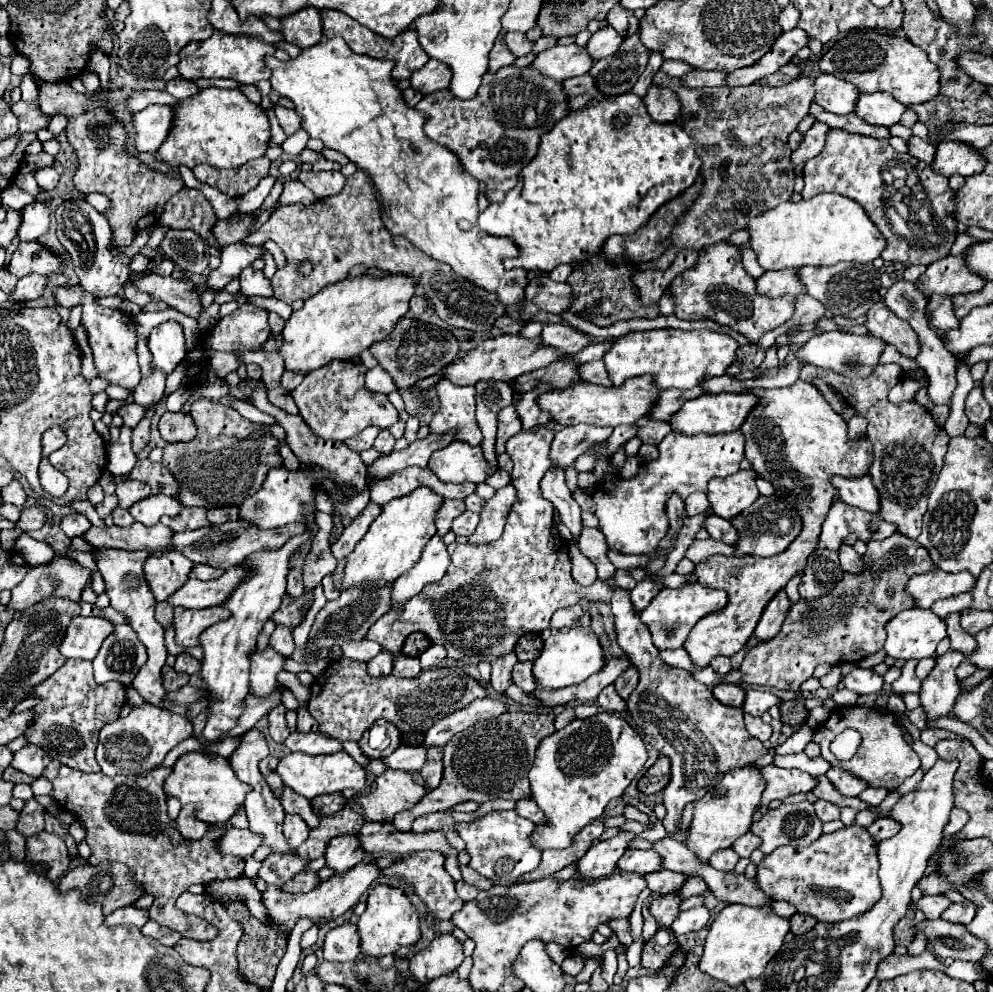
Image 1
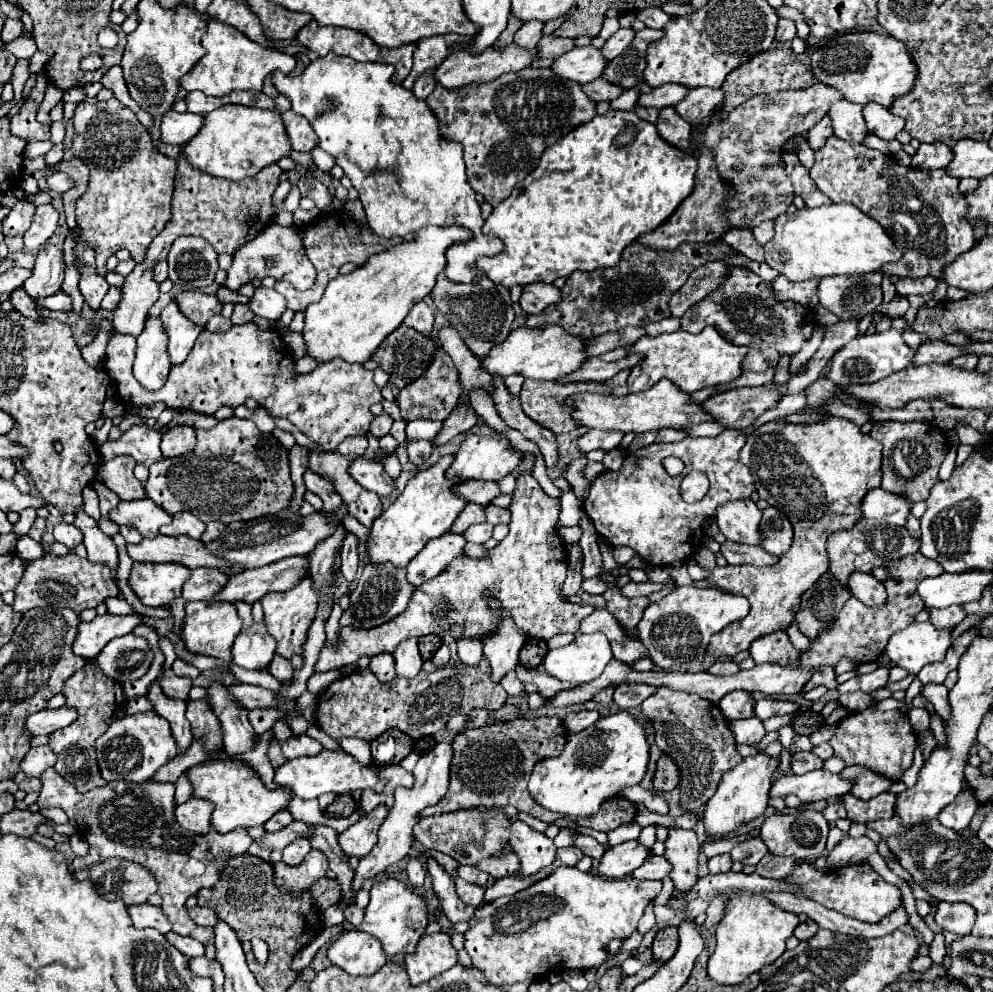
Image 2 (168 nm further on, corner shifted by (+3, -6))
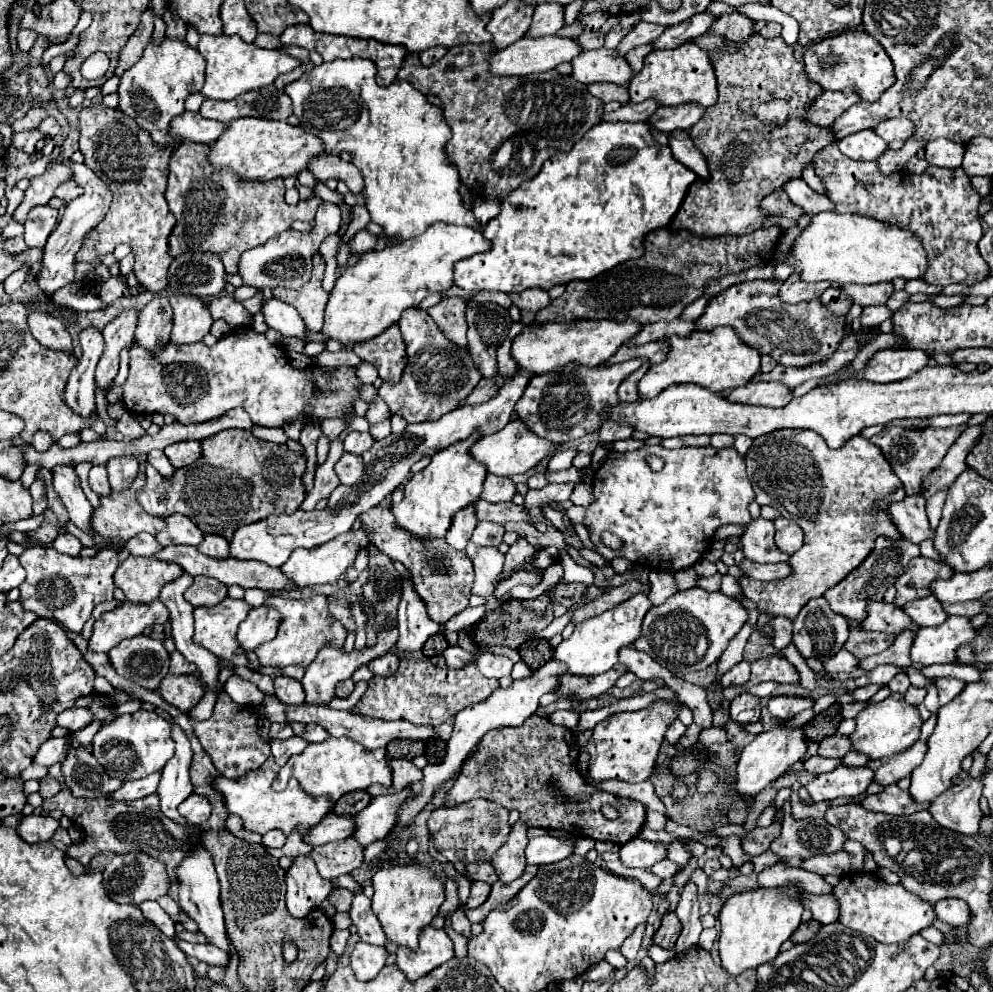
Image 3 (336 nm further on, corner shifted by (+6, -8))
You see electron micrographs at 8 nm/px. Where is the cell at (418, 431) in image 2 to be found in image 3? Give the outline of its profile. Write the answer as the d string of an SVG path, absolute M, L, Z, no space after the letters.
M520 369L518 375L510 383L504 383L504 387L498 391L498 395L494 395L490 401L486 401L482 405L458 407L458 409L442 415L438 421L410 423L400 435L392 433L390 437L376 441L366 453L362 453L366 469L364 469L364 477L360 483L356 483L354 487L336 487L332 491L332 495L328 497L326 509L322 509L322 511L320 509L312 509L312 511L298 509L292 515L288 515L288 513L268 515L266 519L238 527L234 531L232 541L230 541L230 557L254 559L254 561L268 563L270 567L280 567L282 563L286 563L286 559L290 557L290 553L294 549L298 549L298 547L312 549L312 547L328 543L330 539L350 531L352 523L356 521L356 517L360 513L382 503L384 497L388 497L402 483L404 477L408 477L414 461L418 461L426 455L432 457L434 453L450 447L452 443L468 439L472 433L486 437L486 435L500 431L502 427L506 427L506 423L510 421L510 413L512 413L516 401L522 397L522 391L524 391L528 379L530 379L530 373Z

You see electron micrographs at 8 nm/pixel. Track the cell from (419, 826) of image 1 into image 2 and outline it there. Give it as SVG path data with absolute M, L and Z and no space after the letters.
M459 809L459 811L451 811L451 813L423 817L415 825L413 835L427 849L441 851L441 853L453 857L459 865L477 865L481 859L493 857L507 845L509 827L511 827L511 819L509 819L509 815L505 815L501 811Z

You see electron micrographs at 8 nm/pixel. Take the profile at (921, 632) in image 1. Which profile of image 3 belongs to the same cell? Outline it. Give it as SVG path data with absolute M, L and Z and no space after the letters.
M948 617L938 627L920 627L910 649L910 659L922 665L954 663L956 649L972 641L974 633L966 617Z

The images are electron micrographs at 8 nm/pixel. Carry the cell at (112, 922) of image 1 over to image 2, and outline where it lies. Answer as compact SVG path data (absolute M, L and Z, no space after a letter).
M143 903L143 905L133 905L129 907L129 917L133 921L135 927L155 927L159 929L161 933L169 933L171 931L171 923L169 919L163 915L161 907L153 907L149 903Z

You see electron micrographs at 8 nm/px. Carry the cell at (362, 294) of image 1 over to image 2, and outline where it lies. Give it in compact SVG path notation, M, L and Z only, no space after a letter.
M427 225L417 231L415 241L399 243L393 249L387 249L383 253L369 257L369 261L365 261L355 271L347 275L337 275L327 285L321 301L305 309L303 337L307 341L307 353L319 359L321 363L331 361L335 357L343 357L349 363L365 363L367 359L371 359L371 355L381 345L381 341L403 323L409 309L431 293L437 275L445 269L445 251L455 243L467 243L471 239L473 239L473 233L461 225L443 225L443 227Z

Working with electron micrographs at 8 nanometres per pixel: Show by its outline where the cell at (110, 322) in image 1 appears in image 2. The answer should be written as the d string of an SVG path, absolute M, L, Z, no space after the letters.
M255 323L233 325L225 333L209 333L205 329L197 337L195 347L193 347L191 355L187 357L187 361L183 361L181 365L173 365L169 371L167 383L157 391L141 389L141 383L133 377L133 371L131 371L133 359L135 359L135 339L133 337L113 333L109 339L105 357L107 357L105 369L107 369L109 377L115 381L115 389L117 389L119 399L131 407L141 407L141 405L151 405L151 403L161 401L171 409L189 409L195 413L213 415L223 405L235 409L235 407L243 405L247 399L255 399L269 415L289 419L299 431L303 431L309 439L319 443L325 451L335 451L337 445L345 437L365 435L369 431L369 423L373 421L369 407L383 399L381 391L373 383L373 371L363 369L363 365L347 363L339 357L333 361L327 361L327 363L319 363L317 369L313 369L305 375L299 375L295 371L295 359L289 353L289 349L285 347L285 341L281 339L281 335L277 331L261 331Z

